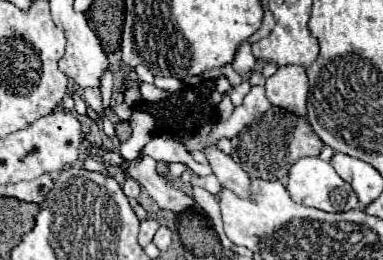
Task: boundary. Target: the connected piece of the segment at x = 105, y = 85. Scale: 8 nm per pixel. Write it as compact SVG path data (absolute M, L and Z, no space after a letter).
M108 71L108 73L102 77L102 87L100 87L100 91L102 91L102 101L104 101L104 109L110 109L112 85L114 85L114 81L112 81L112 73Z

